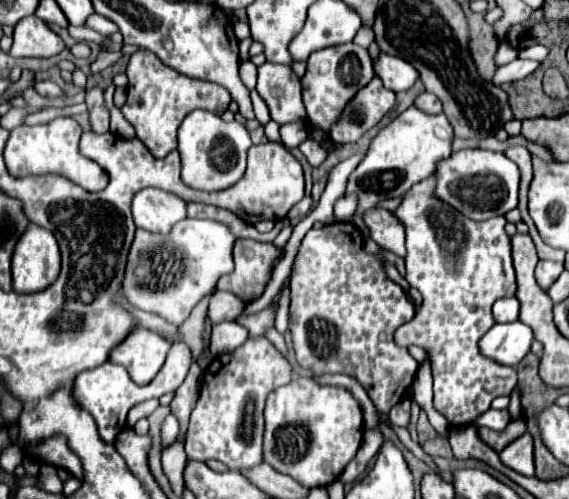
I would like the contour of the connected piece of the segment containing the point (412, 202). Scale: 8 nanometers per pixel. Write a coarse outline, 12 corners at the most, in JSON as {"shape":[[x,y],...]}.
{"shape":[[402,195],[406,281],[396,343],[430,351],[434,409],[468,425],[510,395],[484,357],[492,305],[516,293],[506,219]]}

